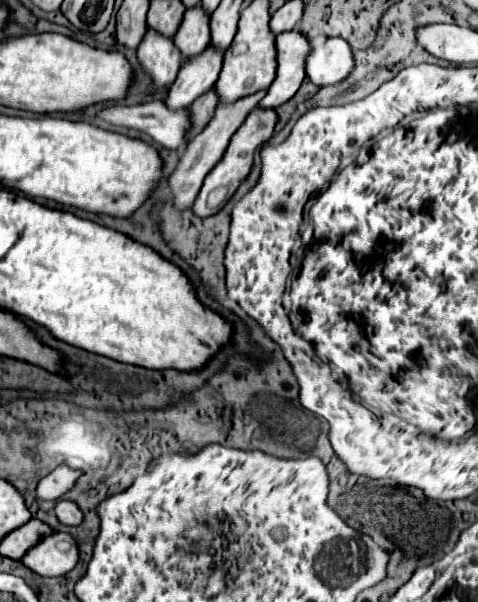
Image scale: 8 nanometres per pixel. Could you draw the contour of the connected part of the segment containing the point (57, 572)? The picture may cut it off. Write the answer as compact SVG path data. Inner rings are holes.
M56 532L26 552L22 564L40 576L64 576L78 564L78 542L64 532Z

